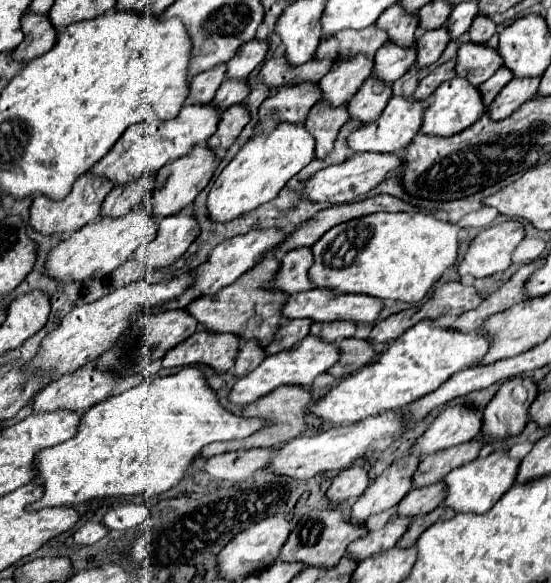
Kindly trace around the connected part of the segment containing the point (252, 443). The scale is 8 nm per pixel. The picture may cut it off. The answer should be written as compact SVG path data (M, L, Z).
M279 386L277 390L269 392L265 398L259 398L253 404L247 404L241 412L243 418L261 418L267 422L265 428L253 432L247 438L241 440L229 440L229 442L215 442L215 444L207 444L199 456L213 456L213 454L223 454L223 452L231 452L231 450L249 450L249 448L271 448L283 442L293 440L295 436L299 436L299 432L305 428L305 408L311 404L311 394L305 388L299 386Z

